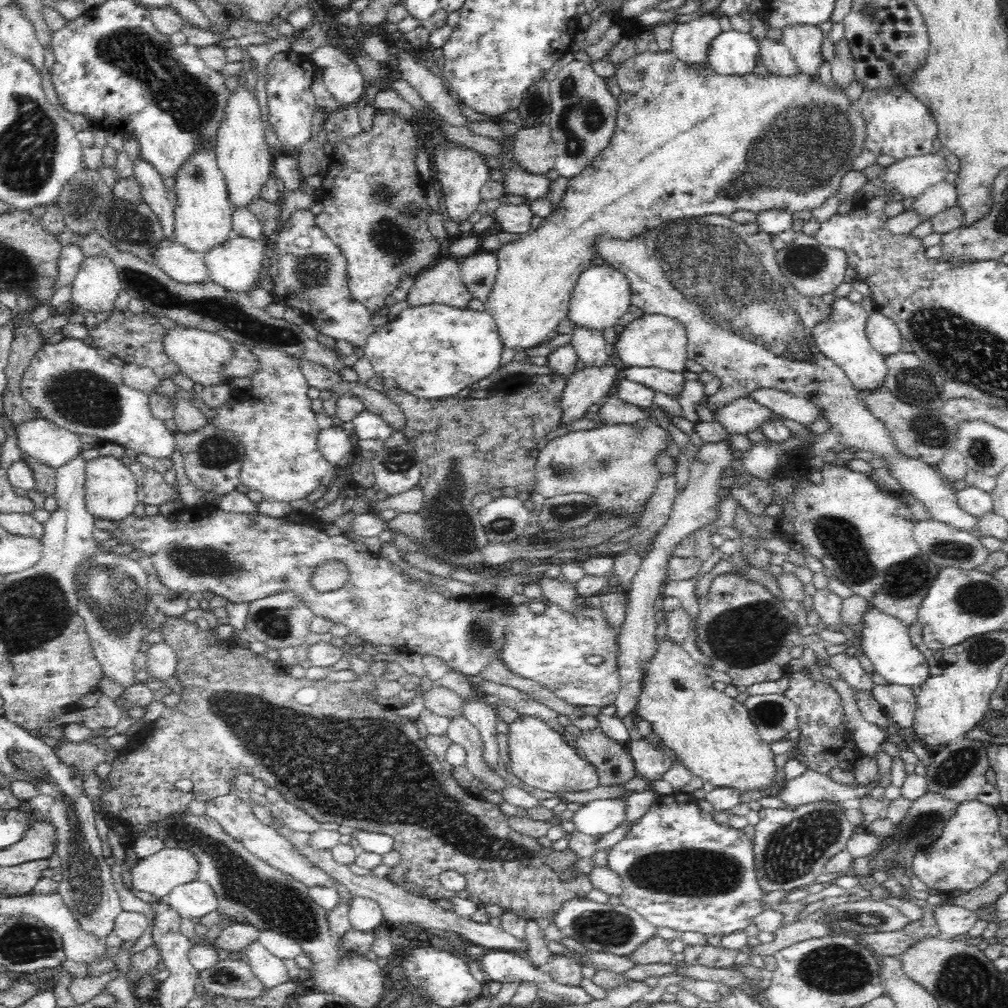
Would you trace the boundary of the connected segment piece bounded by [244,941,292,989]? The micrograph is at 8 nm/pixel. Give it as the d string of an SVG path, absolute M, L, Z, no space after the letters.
M258 941L250 943L244 951L250 969L265 987L272 989L292 980L288 976L288 969L286 969L284 961L268 952L263 944Z

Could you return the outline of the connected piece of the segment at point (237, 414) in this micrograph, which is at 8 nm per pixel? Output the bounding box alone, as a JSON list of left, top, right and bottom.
[212,344,339,502]

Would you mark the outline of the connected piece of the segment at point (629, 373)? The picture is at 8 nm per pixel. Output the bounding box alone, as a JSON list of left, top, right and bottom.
[624,367,686,399]

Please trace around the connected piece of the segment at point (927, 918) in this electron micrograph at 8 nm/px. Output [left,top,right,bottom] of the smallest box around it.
[856,909,940,957]

